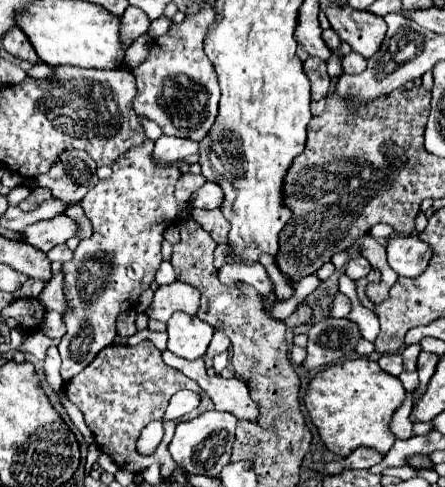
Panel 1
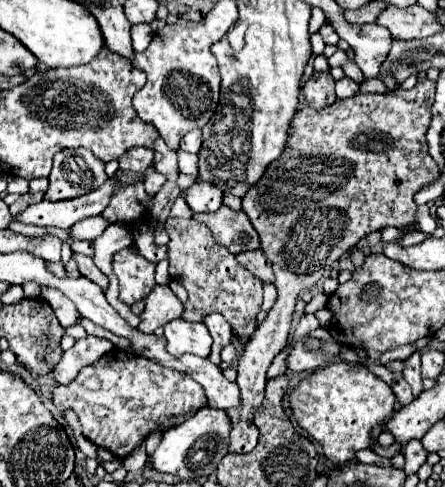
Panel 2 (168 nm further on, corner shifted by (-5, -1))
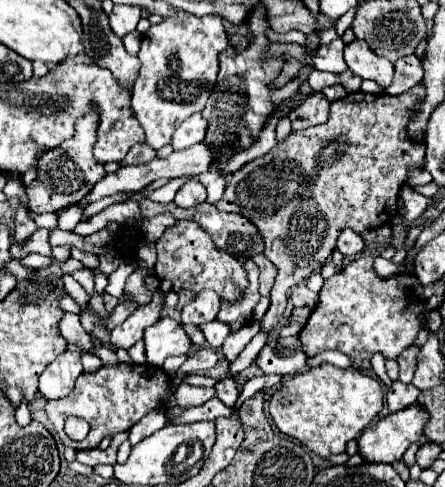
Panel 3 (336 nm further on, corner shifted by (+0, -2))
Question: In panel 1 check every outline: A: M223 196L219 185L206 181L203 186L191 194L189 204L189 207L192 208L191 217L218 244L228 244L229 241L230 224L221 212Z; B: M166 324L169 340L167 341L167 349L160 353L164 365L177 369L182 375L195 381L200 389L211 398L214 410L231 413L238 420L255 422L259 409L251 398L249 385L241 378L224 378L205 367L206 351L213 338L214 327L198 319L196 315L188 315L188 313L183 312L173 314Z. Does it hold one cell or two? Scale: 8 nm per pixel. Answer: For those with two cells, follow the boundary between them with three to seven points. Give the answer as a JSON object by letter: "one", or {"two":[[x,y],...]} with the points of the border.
{"A":{"two":[[192,208],[206,208],[220,208]]},"B":{"two":[[167,349],[177,356],[189,359],[201,355],[205,356]]}}

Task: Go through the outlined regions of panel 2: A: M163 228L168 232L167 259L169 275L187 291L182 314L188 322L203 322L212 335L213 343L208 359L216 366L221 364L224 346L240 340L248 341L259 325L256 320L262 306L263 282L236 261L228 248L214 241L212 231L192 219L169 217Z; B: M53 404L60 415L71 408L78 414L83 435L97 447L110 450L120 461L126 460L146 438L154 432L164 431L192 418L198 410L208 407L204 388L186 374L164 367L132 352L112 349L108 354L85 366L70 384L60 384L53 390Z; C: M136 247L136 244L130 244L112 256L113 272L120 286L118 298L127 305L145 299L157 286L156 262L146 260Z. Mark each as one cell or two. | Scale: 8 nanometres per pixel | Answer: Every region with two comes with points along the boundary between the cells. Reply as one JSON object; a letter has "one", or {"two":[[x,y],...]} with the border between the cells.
{"A":{"two":[[203,321],[210,313],[218,312],[230,326],[236,339]]},"B":"one","C":"one"}

